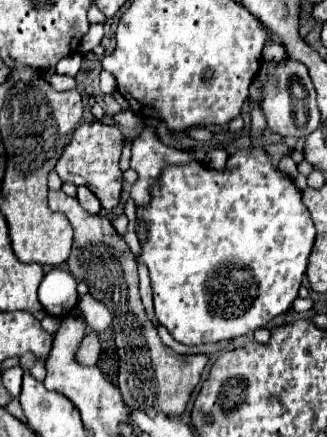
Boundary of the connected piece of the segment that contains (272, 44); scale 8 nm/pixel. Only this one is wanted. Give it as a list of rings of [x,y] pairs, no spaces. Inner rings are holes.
[[[268,39],[268,43],[264,45],[264,51],[262,51],[262,59],[276,61],[276,59],[284,59],[284,57],[286,57],[284,45],[278,39]]]

